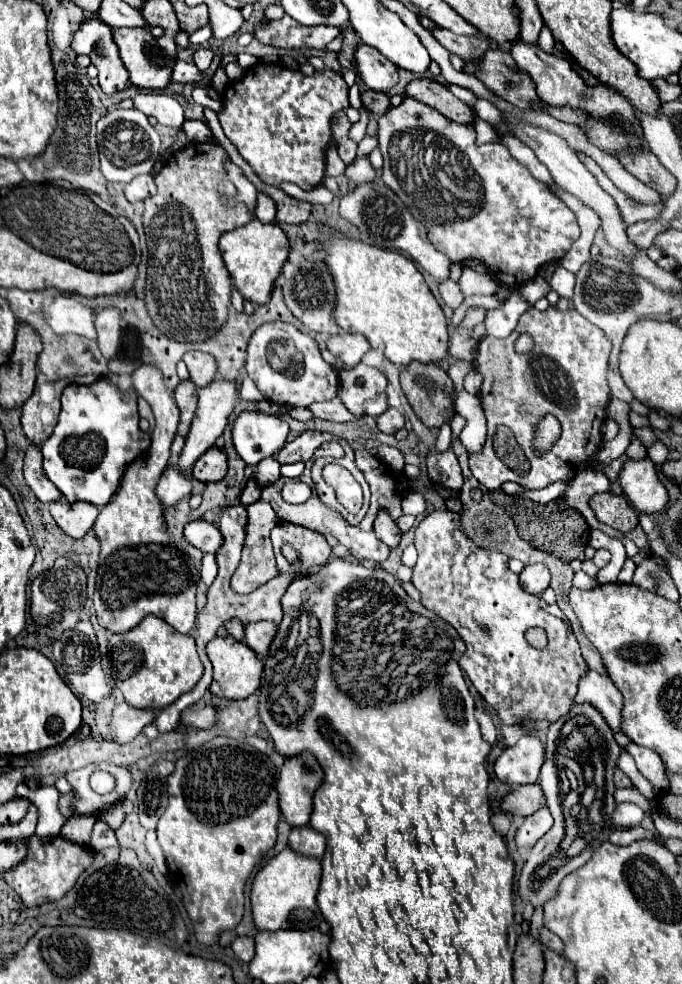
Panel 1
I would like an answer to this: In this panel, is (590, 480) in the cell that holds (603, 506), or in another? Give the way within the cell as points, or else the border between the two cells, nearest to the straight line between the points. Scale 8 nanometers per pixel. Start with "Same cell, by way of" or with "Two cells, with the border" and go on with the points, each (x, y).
Two cells, with the border (608, 492), (594, 495), (590, 499), (589, 504), (592, 506), (595, 516), (602, 523), (625, 534)

